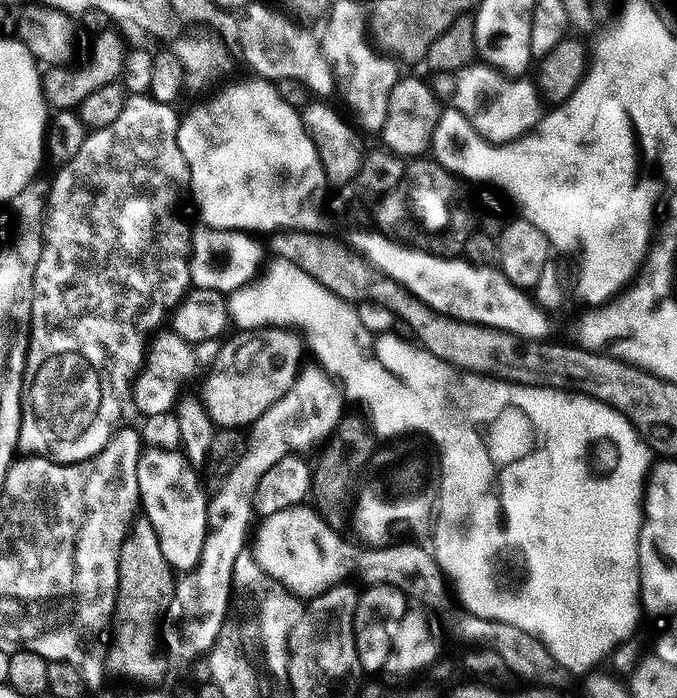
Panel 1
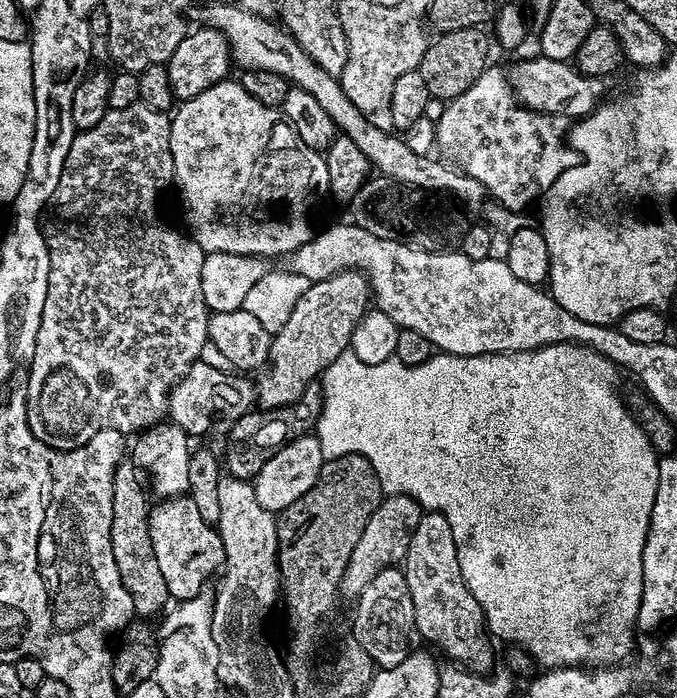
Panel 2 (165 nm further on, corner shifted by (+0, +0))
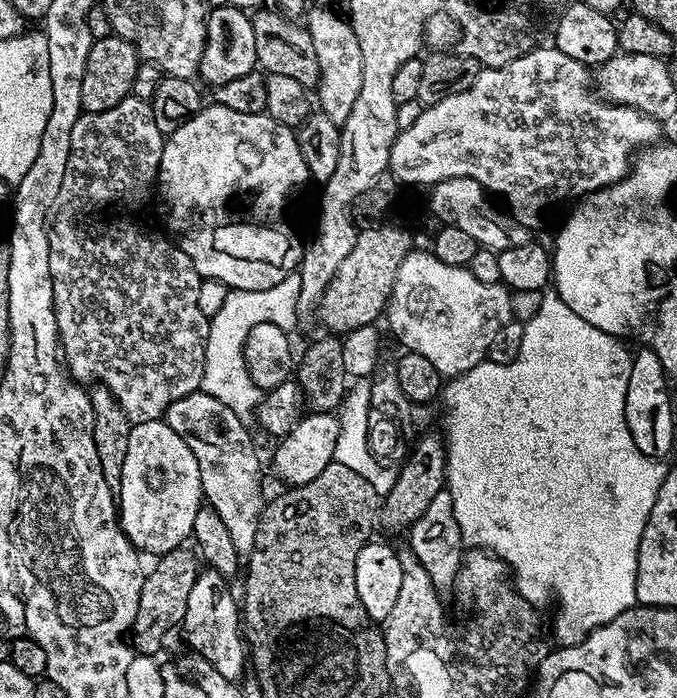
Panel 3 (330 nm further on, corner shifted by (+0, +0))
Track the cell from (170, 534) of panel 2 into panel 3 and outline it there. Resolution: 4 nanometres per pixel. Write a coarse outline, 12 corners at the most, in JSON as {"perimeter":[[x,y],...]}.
{"perimeter":[[196,573],[184,636],[227,680],[246,672],[242,612],[229,581]]}

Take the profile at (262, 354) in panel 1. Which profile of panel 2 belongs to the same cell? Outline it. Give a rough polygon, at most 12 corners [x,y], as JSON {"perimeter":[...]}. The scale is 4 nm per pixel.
{"perimeter":[[363,271],[309,283],[272,337],[259,407],[295,404],[349,351]]}

